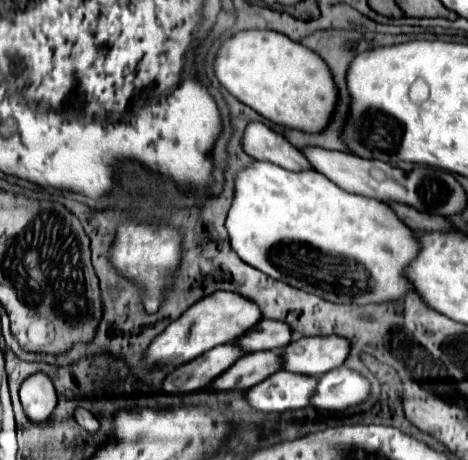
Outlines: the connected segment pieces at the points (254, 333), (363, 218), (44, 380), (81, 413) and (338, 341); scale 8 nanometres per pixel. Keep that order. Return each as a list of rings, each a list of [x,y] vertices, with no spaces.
[[[260,320],[246,334],[238,336],[232,344],[240,348],[244,354],[248,354],[260,350],[280,350],[290,340],[292,340],[292,330],[288,328],[288,324],[276,320]]]
[[[254,160],[236,174],[234,198],[226,218],[232,250],[246,264],[258,268],[274,280],[282,280],[336,304],[372,304],[404,296],[412,286],[402,276],[402,268],[418,252],[412,230],[380,200],[352,194],[330,182],[316,170],[292,172],[272,162]]]
[[[34,374],[24,380],[20,388],[20,402],[30,422],[44,424],[56,408],[56,390],[46,374]]]
[[[78,408],[76,414],[74,414],[74,418],[76,418],[76,422],[78,422],[82,428],[86,428],[90,434],[98,432],[98,428],[100,428],[98,420],[96,420],[88,410],[84,410],[84,408]]]
[[[338,336],[298,338],[280,350],[282,368],[304,376],[322,376],[344,364],[350,342]]]

